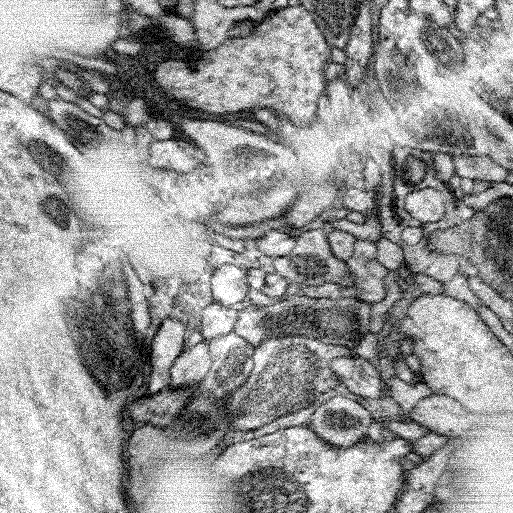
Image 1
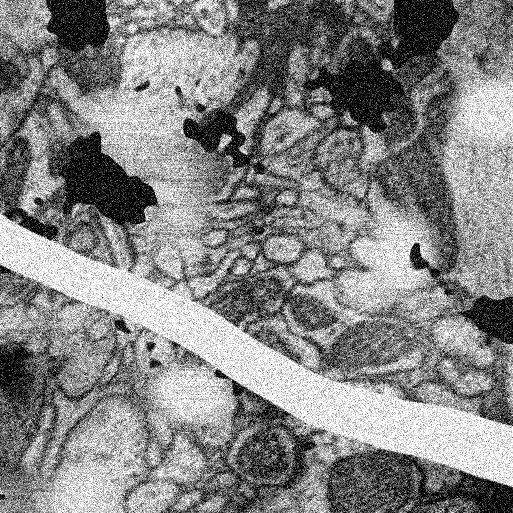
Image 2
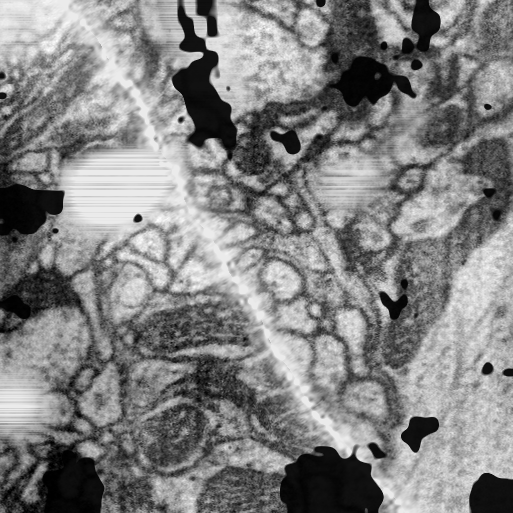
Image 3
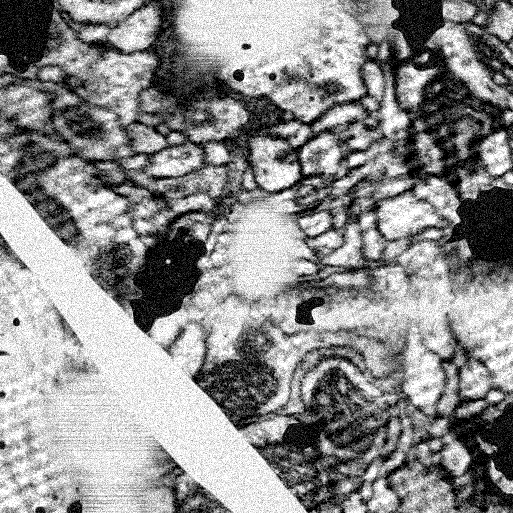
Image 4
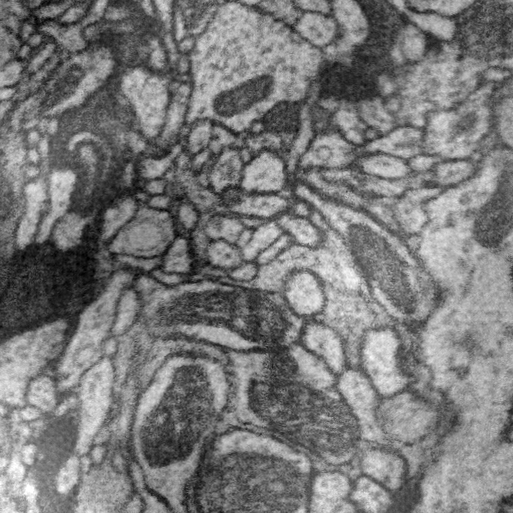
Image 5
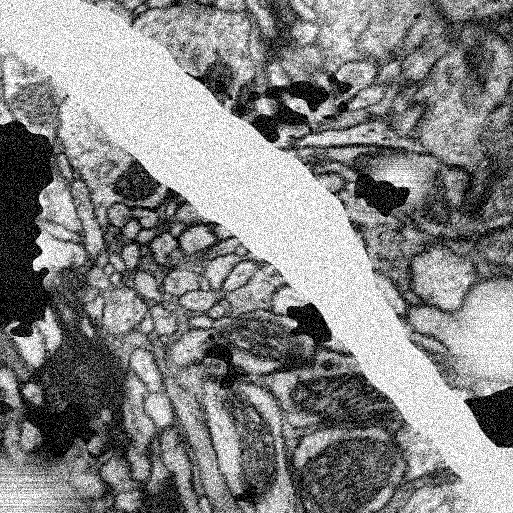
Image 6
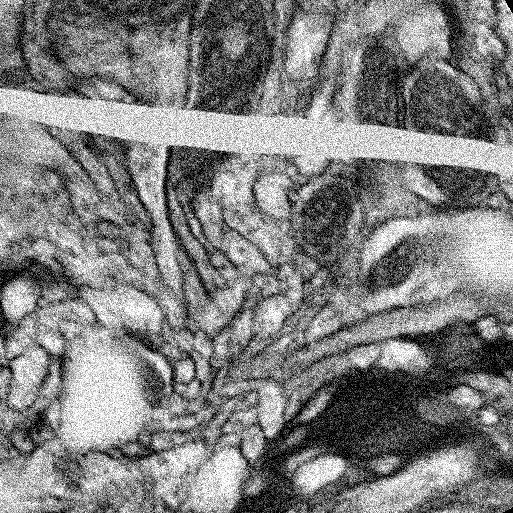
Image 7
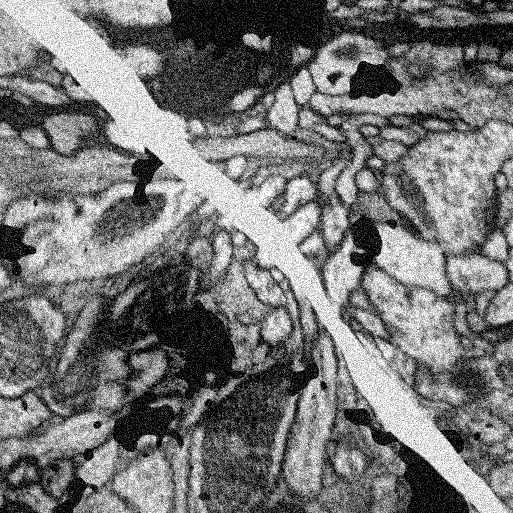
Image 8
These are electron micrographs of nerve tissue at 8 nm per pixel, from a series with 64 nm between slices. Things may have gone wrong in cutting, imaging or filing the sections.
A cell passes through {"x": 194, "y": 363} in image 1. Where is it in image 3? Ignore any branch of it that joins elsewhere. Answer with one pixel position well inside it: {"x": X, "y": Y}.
{"x": 331, "y": 371}

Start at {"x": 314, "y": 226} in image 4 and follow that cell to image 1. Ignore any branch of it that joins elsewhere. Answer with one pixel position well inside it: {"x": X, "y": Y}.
{"x": 275, "y": 245}

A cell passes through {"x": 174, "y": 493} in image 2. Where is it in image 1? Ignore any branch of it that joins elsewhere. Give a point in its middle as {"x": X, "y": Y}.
{"x": 442, "y": 414}

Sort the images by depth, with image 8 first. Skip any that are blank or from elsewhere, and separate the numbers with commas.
8, 7, 6, 5, 4, 3, 2, 1

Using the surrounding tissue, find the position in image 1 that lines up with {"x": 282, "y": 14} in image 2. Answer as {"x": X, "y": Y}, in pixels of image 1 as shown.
{"x": 115, "y": 58}

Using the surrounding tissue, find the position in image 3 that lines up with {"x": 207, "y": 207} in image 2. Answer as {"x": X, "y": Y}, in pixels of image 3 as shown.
{"x": 240, "y": 186}

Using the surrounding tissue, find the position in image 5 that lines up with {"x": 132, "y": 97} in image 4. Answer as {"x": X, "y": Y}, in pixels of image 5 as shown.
{"x": 410, "y": 100}

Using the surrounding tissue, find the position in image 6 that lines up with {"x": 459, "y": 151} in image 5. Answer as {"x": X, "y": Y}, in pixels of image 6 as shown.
{"x": 399, "y": 52}

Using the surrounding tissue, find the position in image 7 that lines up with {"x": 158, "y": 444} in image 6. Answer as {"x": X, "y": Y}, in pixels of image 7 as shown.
{"x": 436, "y": 359}

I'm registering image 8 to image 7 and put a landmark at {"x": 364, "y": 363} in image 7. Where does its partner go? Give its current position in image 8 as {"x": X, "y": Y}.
{"x": 195, "y": 123}

